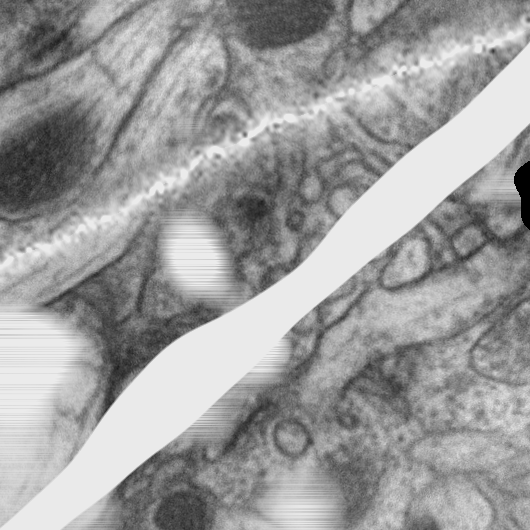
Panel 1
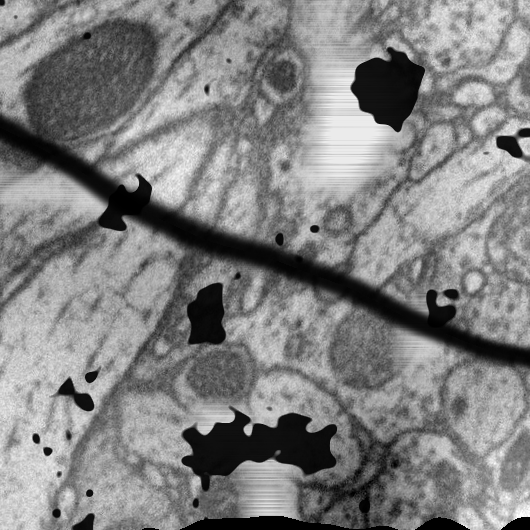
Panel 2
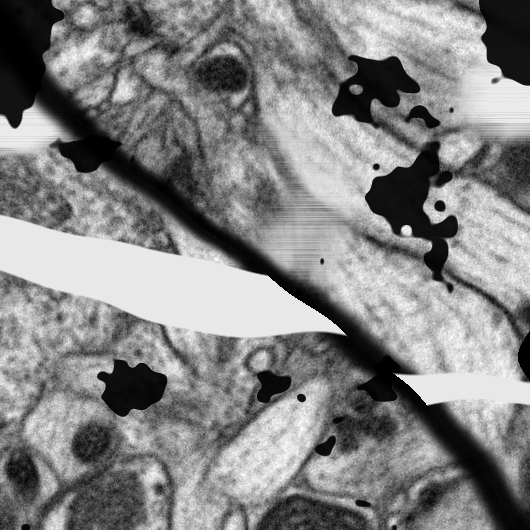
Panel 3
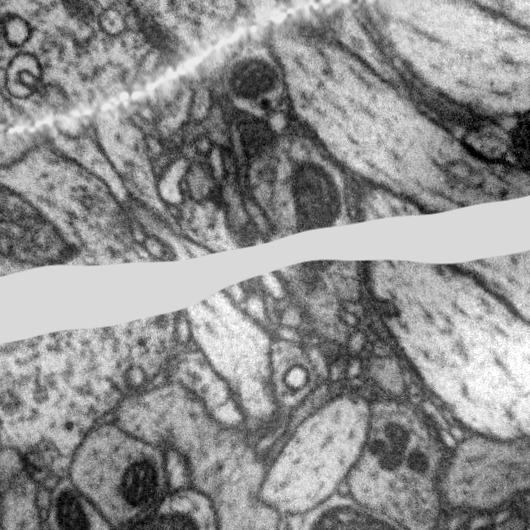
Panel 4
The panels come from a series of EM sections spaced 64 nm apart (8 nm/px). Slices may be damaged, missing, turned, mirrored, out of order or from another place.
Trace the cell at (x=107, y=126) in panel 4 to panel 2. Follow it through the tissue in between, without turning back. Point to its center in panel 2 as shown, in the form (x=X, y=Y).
(x=438, y=143)

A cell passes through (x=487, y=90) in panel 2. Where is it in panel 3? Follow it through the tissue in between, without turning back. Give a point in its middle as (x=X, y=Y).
(x=95, y=93)

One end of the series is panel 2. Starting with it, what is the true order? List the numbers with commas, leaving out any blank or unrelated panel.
2, 1, 3, 4

